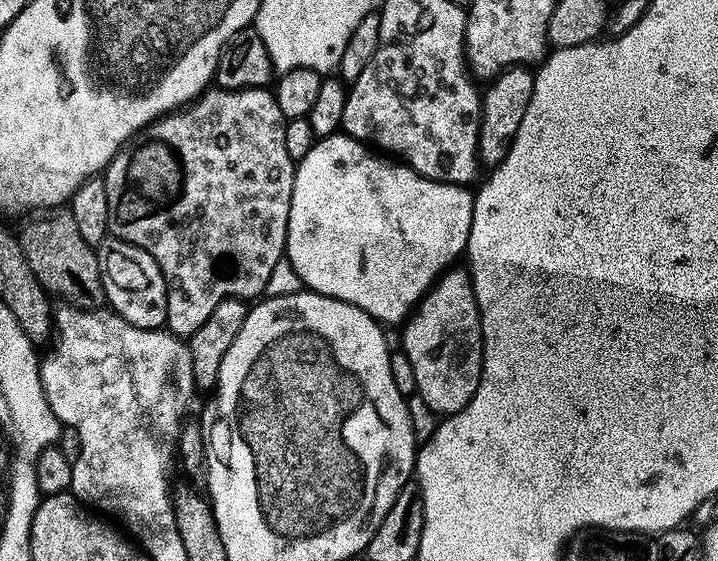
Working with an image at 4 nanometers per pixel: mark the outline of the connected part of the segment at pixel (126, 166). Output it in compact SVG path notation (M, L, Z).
M209 86L187 106L169 112L172 113L161 120L160 117L153 119L152 123L121 146L108 163L108 167L103 169L102 179L106 186L108 226L111 235L146 250L154 258L154 262L158 262L168 287L167 331L181 338L191 338L198 326L202 326L202 322L210 318L210 313L213 312L214 306L218 306L218 302L233 298L248 302L259 297L259 292L271 282L272 271L279 266L280 260L282 264L288 242L288 219L296 164L294 156L292 160L291 150L288 149L288 132L284 129L286 117L282 110L278 110L275 91L268 89L267 92L264 86Z

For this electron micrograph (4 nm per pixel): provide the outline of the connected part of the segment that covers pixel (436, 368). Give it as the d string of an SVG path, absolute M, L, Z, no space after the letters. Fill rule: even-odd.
M453 266L440 275L430 291L420 299L403 328L404 356L412 367L412 376L416 379L416 388L420 391L425 406L432 412L440 412L441 417L461 412L470 402L470 398L474 398L474 390L478 390L484 365L484 339L480 325L480 311L478 302L474 298L471 275L460 266Z

